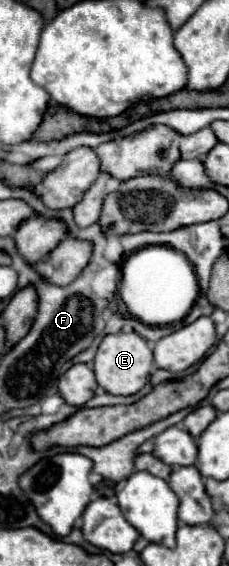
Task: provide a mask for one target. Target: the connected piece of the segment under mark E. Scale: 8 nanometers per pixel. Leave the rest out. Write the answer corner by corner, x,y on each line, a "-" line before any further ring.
116,333
102,339
94,357
94,375
104,391
112,395
134,395
148,383
152,365
152,349
138,333

